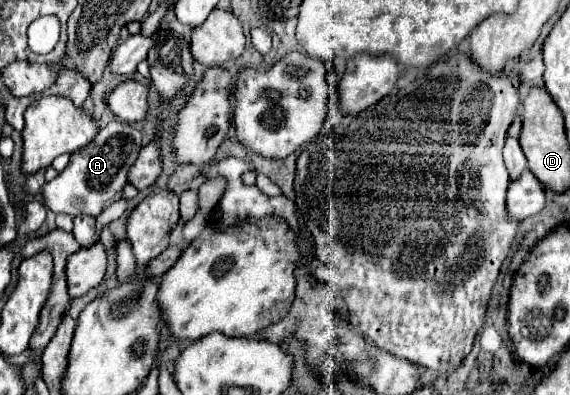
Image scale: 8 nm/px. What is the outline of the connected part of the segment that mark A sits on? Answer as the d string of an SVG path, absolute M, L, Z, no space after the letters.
M117 120L109 122L97 136L81 150L71 154L71 160L63 172L57 174L51 182L43 184L43 202L55 214L63 212L69 216L91 214L99 216L103 204L117 198L127 184L127 172L133 166L137 154L141 150L141 132L131 124L121 124Z

